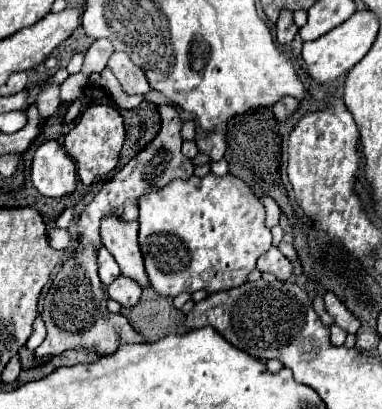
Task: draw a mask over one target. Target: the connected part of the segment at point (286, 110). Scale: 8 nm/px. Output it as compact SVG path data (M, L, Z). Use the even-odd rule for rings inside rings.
M284 99L284 101L280 101L272 111L274 111L274 115L276 115L276 119L280 121L280 123L284 123L286 119L290 119L294 113L296 113L296 109L298 109L298 101L296 99Z

